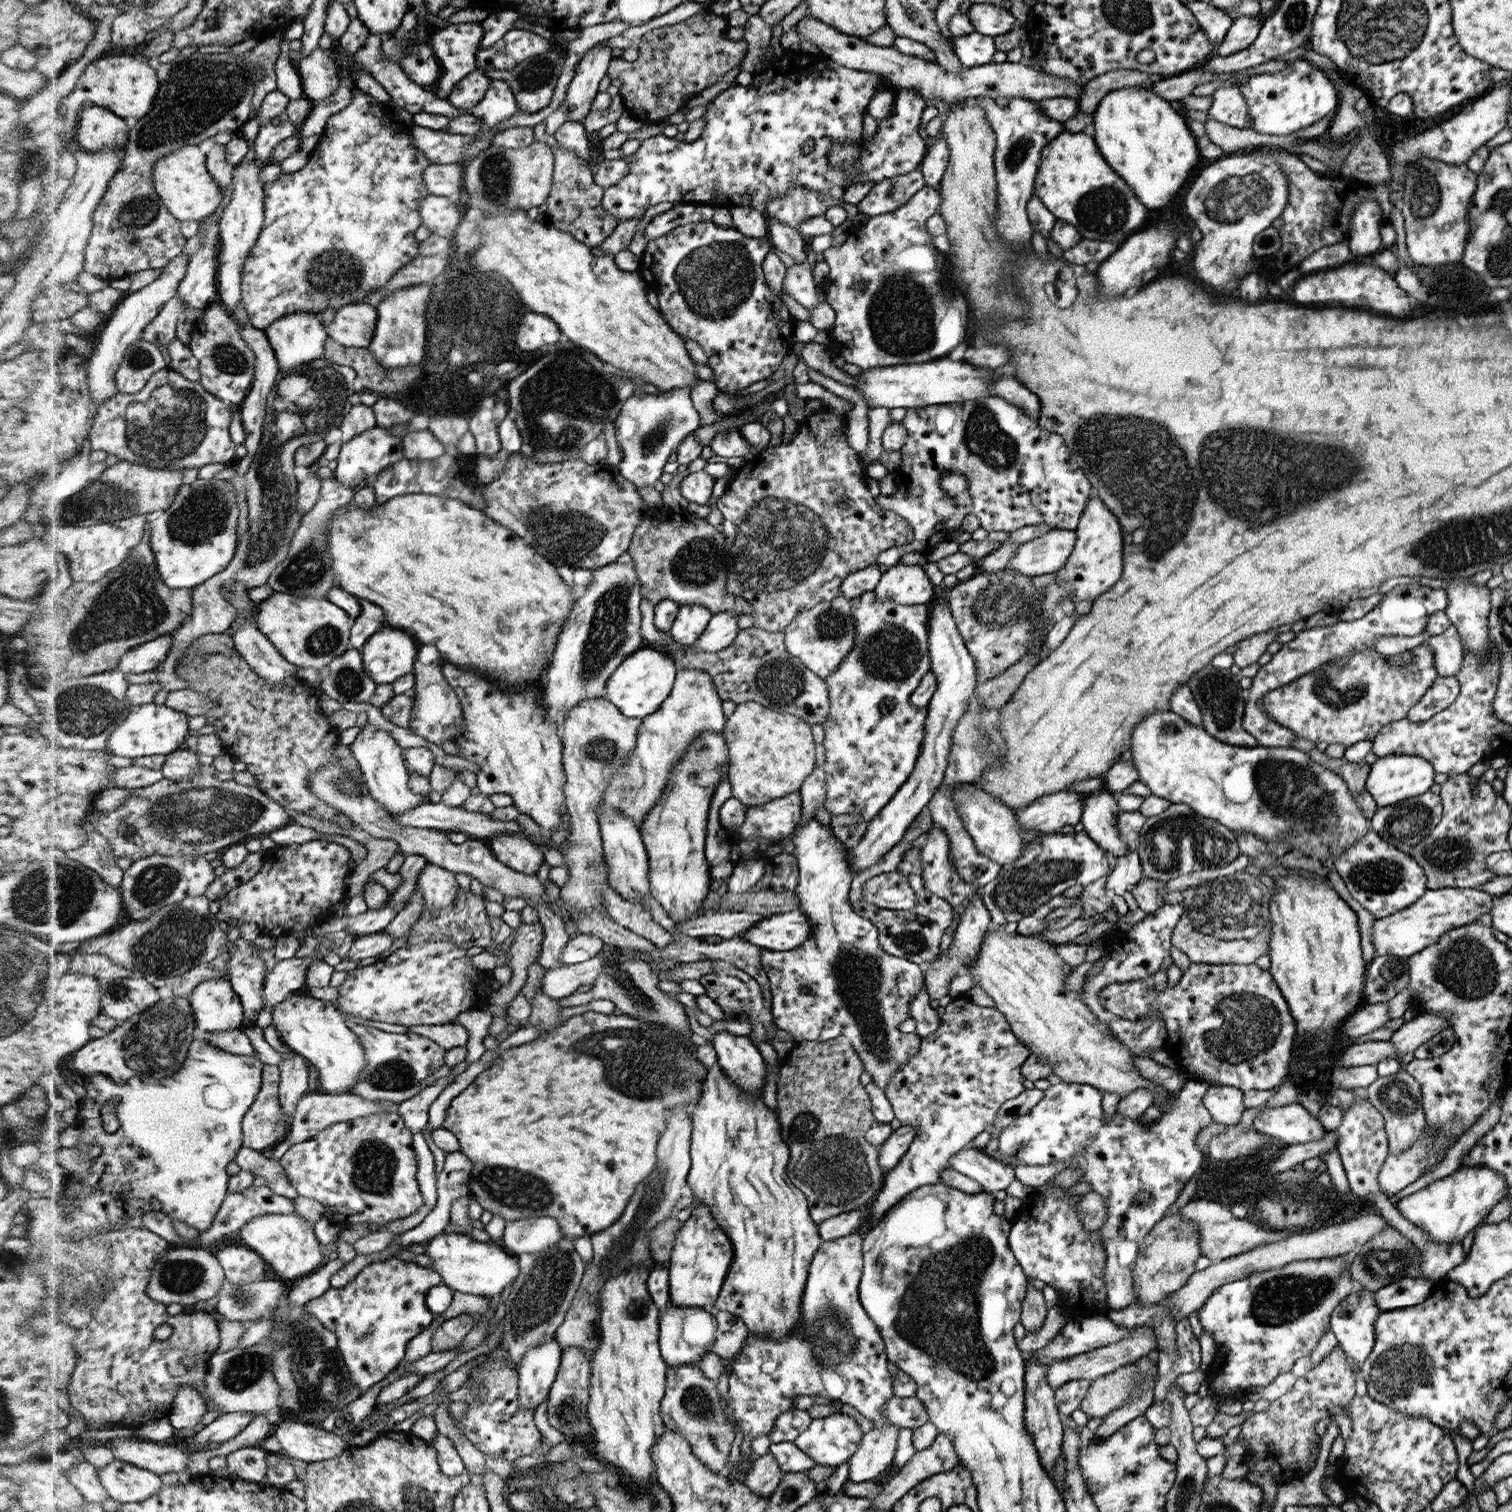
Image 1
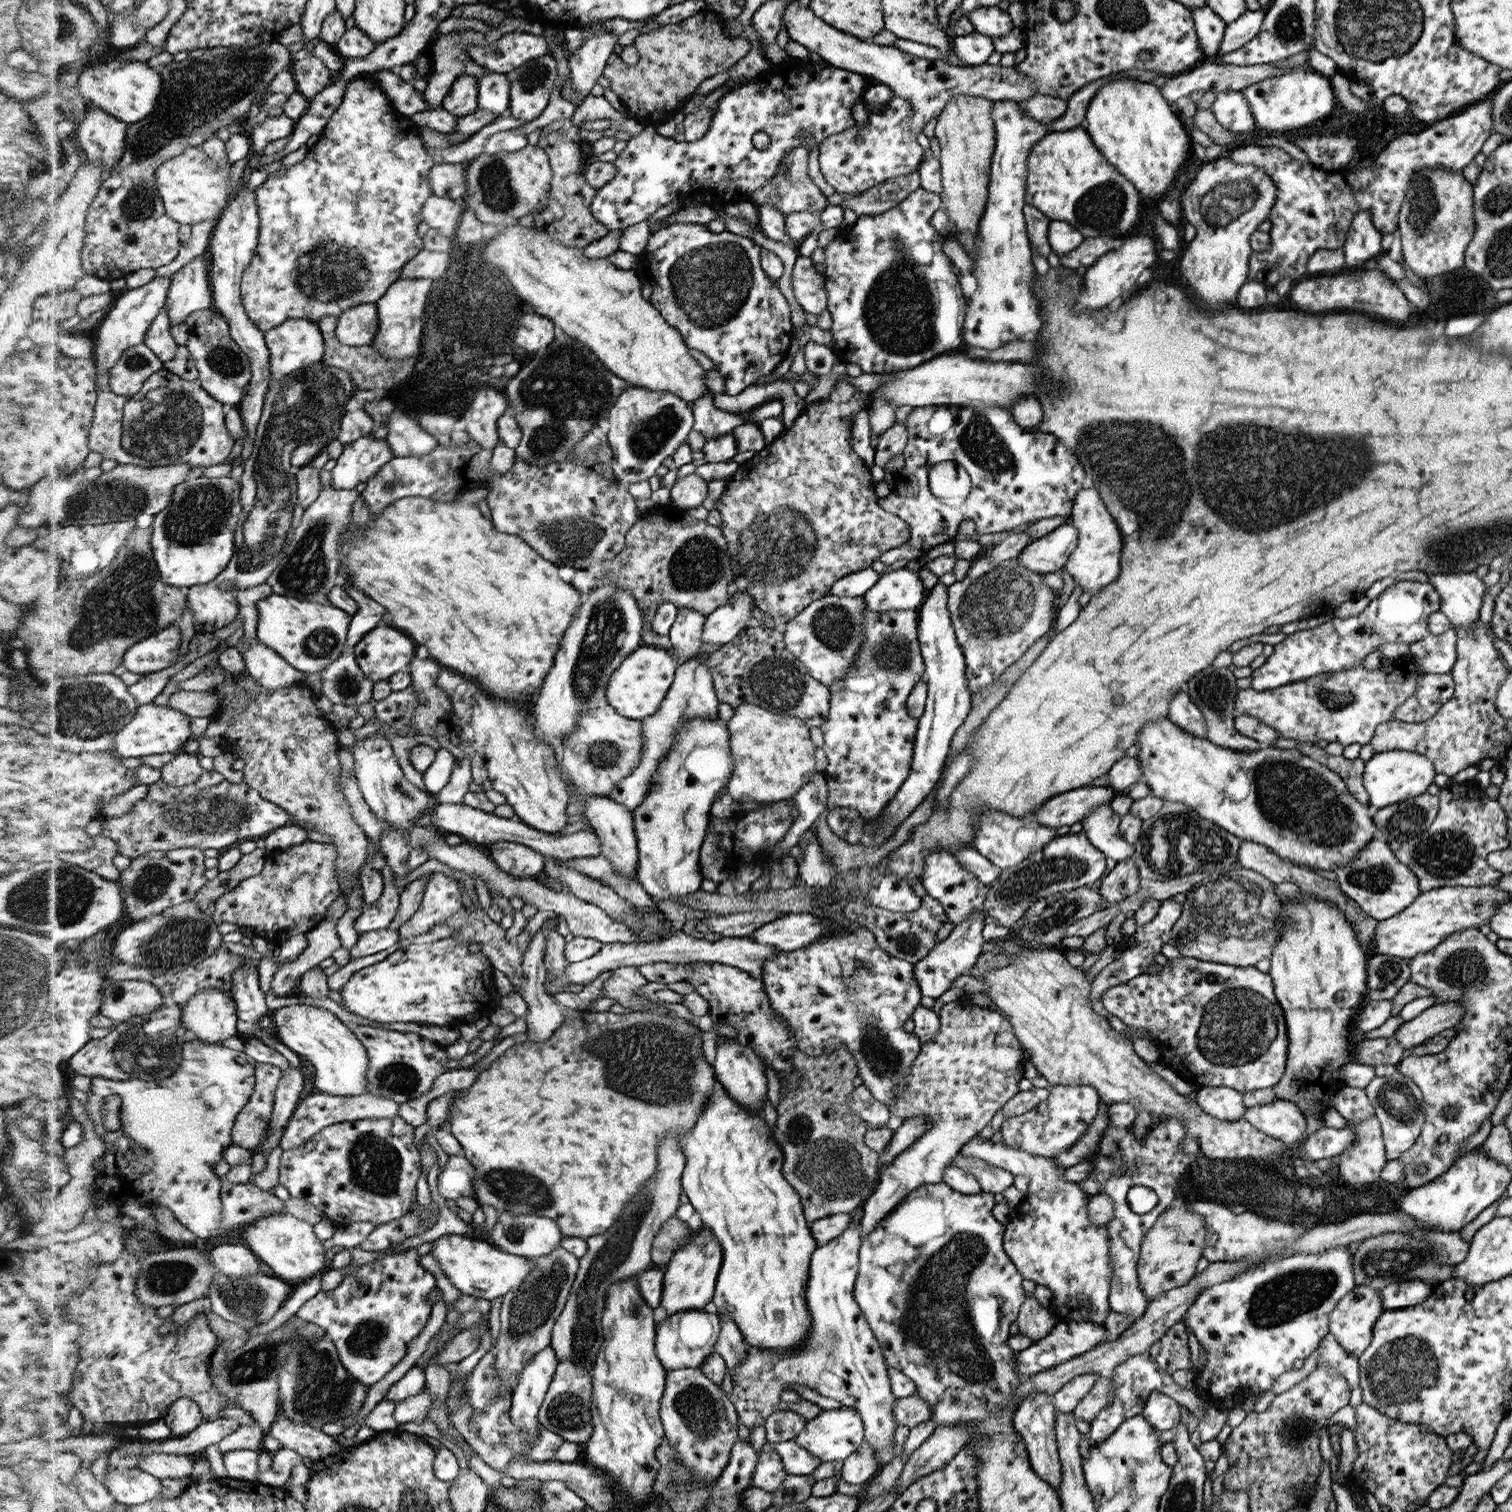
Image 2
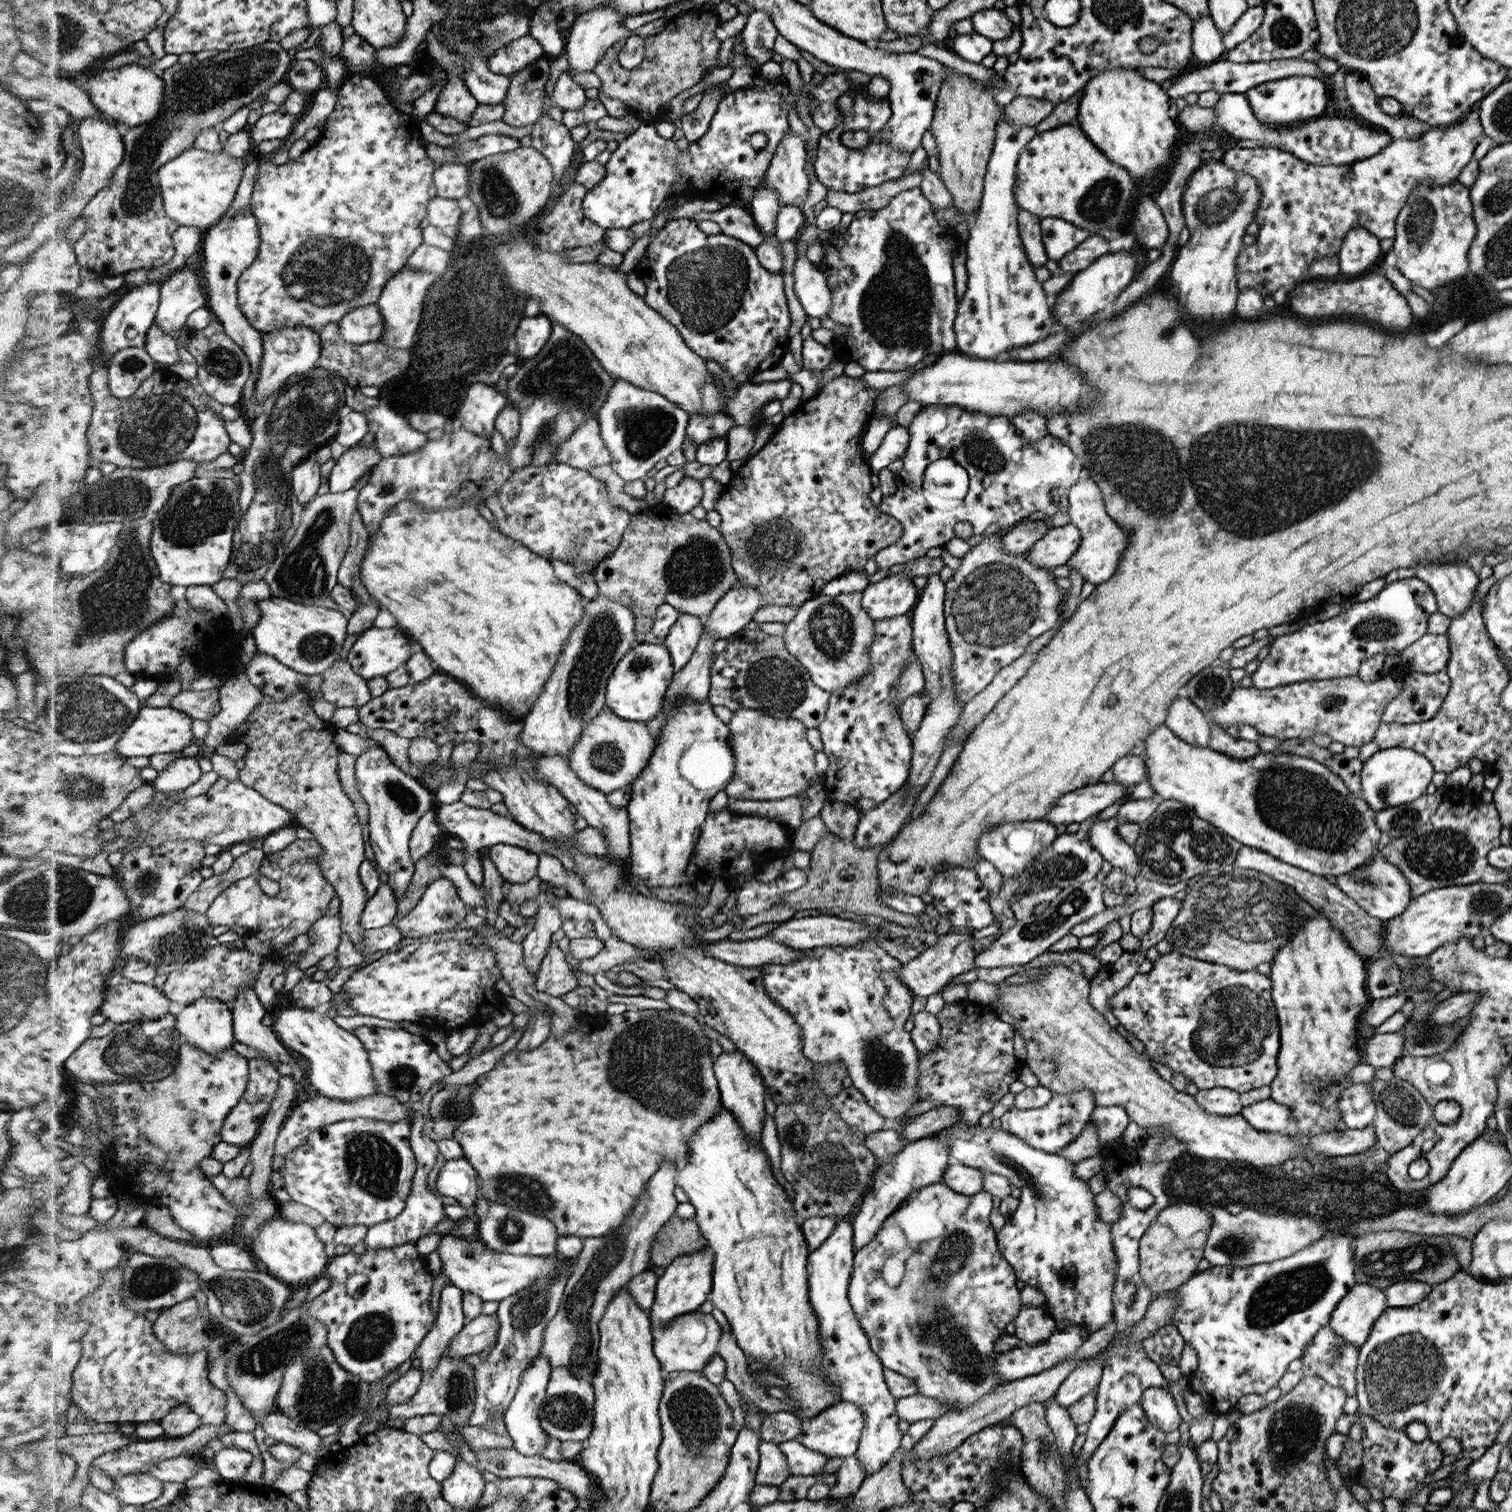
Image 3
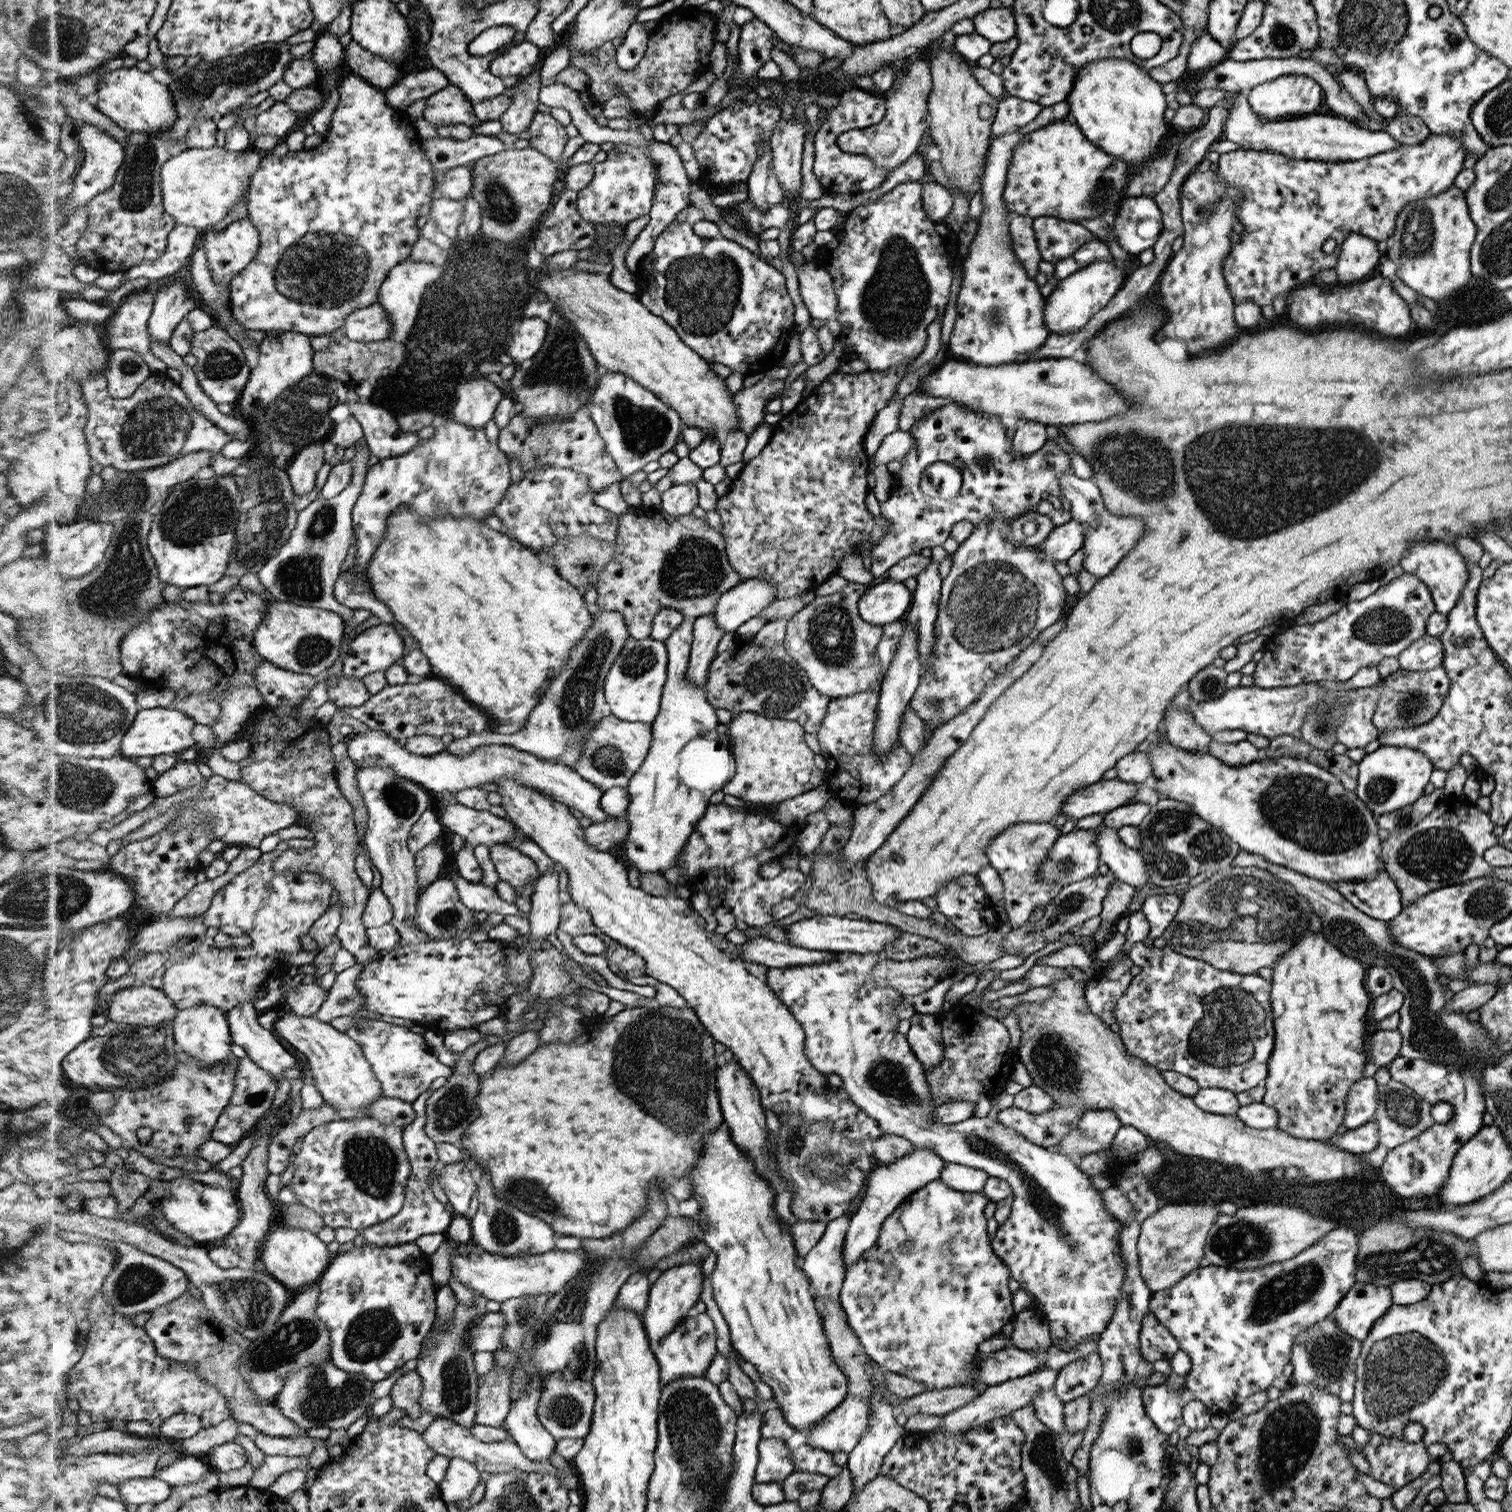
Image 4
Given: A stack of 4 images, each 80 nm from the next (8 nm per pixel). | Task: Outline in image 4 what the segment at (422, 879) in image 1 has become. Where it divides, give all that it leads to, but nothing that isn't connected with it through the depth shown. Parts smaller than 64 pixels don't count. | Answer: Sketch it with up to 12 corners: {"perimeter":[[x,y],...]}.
{"perimeter":[[454,882],[422,890],[416,926],[431,938],[458,940],[474,912]]}

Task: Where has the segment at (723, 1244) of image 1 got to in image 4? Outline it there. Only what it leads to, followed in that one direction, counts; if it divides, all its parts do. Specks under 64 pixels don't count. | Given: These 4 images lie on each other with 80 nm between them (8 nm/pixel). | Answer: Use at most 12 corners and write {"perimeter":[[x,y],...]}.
{"perimeter":[[695,1261],[663,1271],[640,1315],[652,1350],[699,1301]]}

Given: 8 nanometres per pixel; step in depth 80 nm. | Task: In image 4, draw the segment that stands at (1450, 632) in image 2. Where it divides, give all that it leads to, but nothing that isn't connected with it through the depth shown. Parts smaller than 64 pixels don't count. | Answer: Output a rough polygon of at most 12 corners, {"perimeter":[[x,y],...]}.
{"perimeter":[[1426,634],[1398,657],[1404,670],[1432,670],[1443,662],[1439,637]]}

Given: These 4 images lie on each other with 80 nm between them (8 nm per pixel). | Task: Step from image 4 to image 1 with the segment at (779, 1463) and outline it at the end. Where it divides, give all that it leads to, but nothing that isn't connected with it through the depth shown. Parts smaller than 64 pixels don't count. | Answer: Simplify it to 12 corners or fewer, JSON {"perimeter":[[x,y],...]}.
{"perimeter":[[769,1451],[753,1462],[742,1483],[768,1499],[782,1483]]}

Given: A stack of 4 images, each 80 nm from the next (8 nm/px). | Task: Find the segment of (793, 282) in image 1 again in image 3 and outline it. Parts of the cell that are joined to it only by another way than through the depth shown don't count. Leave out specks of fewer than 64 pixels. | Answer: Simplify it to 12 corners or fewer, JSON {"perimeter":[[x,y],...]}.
{"perimeter":[[797,254],[794,290],[808,317],[832,308],[826,275]]}

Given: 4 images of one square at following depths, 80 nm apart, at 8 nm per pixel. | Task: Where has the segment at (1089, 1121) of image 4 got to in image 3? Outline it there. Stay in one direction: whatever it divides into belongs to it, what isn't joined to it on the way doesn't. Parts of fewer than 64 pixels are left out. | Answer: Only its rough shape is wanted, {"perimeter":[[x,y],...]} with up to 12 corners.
{"perimeter":[[1123,1106],[1096,1107],[1088,1123],[1103,1149],[1121,1136],[1129,1118]]}

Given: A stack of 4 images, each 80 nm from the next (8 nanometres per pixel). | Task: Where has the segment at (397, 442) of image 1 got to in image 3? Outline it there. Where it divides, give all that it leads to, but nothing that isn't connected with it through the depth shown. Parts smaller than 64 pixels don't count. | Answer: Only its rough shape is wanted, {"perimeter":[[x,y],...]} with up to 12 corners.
{"perimeter":[[374,442],[345,448],[328,477],[329,492],[355,487],[383,458]]}

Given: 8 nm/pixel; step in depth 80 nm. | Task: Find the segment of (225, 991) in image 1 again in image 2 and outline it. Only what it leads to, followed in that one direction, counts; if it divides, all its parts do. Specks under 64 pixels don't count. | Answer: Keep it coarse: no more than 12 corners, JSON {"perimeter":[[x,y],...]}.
{"perimeter":[[208,989],[185,1007],[192,1037],[222,1045],[239,1034],[233,995]]}

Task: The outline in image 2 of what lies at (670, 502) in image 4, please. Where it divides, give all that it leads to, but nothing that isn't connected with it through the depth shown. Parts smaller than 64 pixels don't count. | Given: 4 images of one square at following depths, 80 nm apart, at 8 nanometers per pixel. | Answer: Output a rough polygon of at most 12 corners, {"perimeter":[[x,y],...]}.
{"perimeter":[[690,474],[676,481],[670,502],[676,511],[701,506],[708,483]]}

